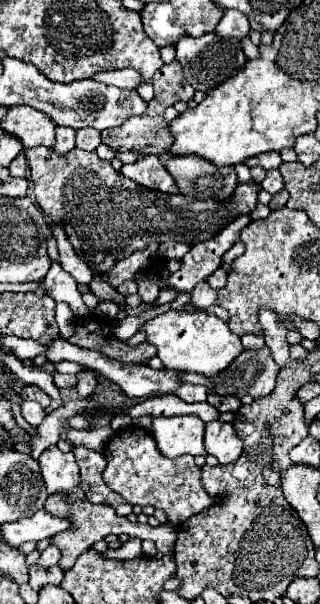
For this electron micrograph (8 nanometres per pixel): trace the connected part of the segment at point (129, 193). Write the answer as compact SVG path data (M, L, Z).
M33 147L33 149L25 149L23 153L29 163L29 175L33 181L37 205L45 211L45 215L53 223L57 221L65 229L75 251L85 251L85 257L95 263L101 263L107 255L115 259L125 259L131 253L145 249L145 245L151 241L159 241L159 243L181 241L181 243L193 243L193 245L207 241L215 237L223 227L227 227L227 223L235 221L241 215L249 215L257 205L259 189L255 187L255 183L239 183L235 193L225 201L215 201L215 199L199 201L181 193L167 195L167 193L141 187L133 183L131 179L123 177L119 171L115 171L109 161L101 161L95 153L77 149L77 147L65 155L57 155L53 149L47 149L47 147Z

